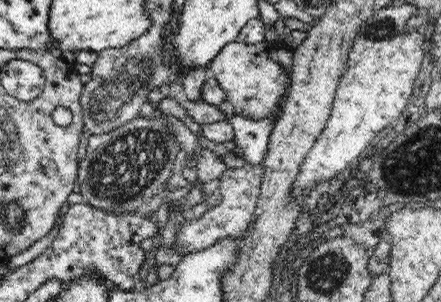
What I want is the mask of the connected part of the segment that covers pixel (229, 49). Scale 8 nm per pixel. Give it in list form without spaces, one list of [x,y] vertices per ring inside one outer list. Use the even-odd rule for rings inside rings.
[[[239,40],[226,44],[208,69],[211,76],[219,81],[225,90],[226,98],[235,109],[234,114],[251,120],[261,118],[277,118],[282,113],[283,98],[288,95],[291,75],[273,60],[273,52],[278,47],[289,48],[285,43],[263,40],[256,43],[245,43]]]

